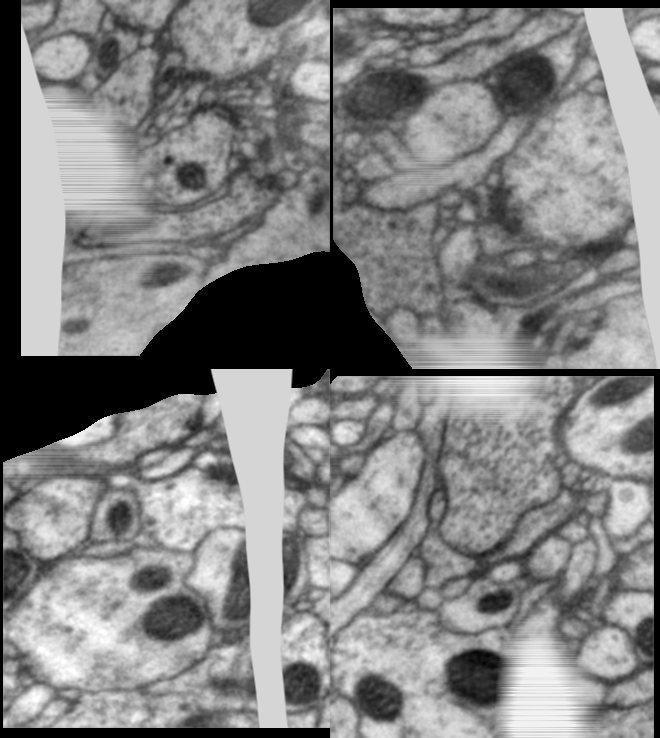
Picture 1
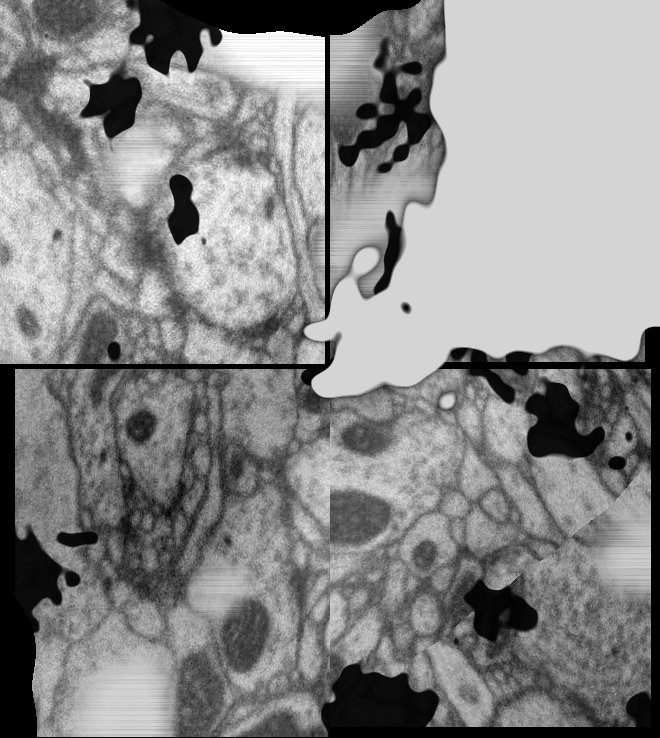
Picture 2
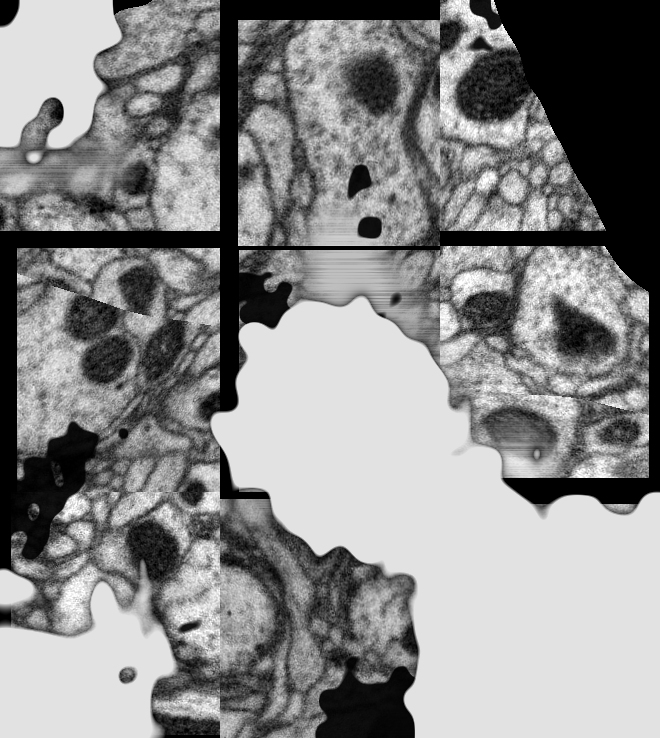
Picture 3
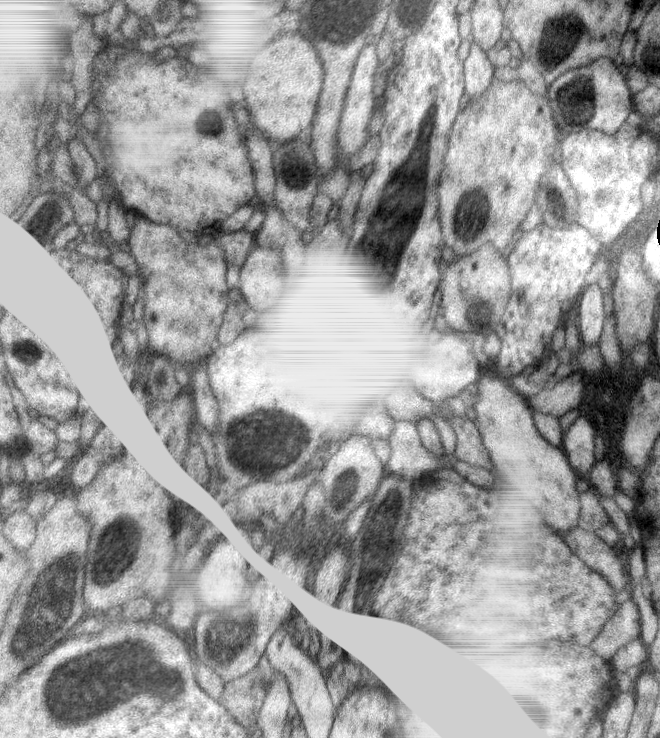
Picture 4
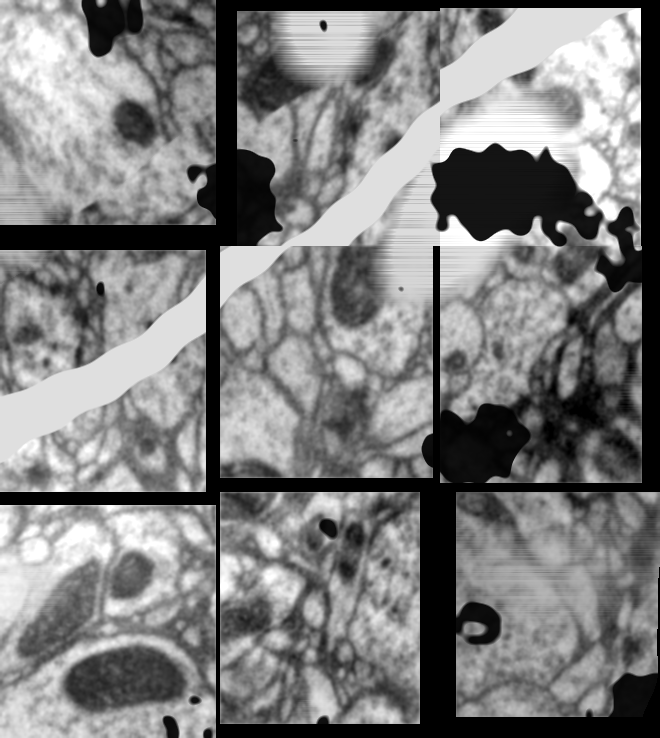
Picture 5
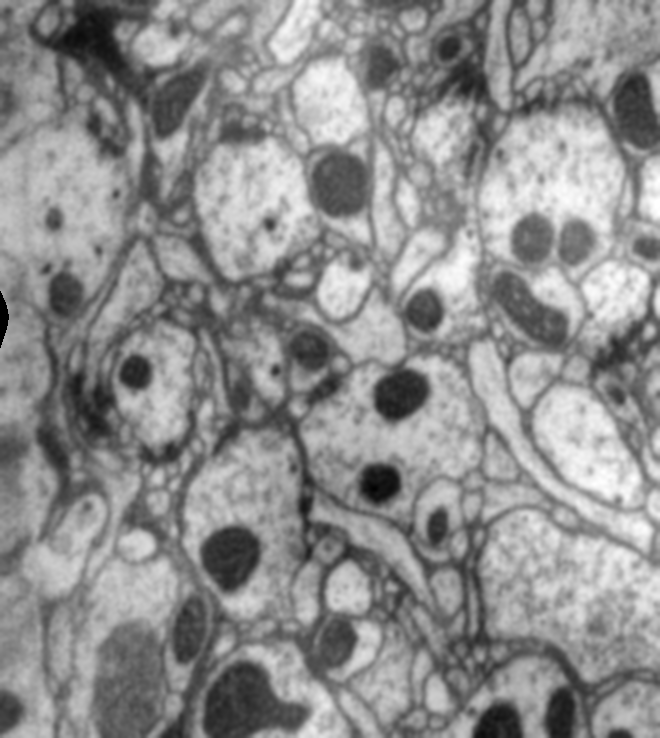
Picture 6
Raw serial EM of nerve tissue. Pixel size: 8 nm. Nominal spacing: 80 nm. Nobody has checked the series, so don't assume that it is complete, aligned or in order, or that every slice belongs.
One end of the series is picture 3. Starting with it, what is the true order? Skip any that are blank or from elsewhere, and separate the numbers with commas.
3, 6, 1, 2, 4, 5

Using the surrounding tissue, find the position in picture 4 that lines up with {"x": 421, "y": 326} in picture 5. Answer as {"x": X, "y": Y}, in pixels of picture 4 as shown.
{"x": 433, "y": 288}

